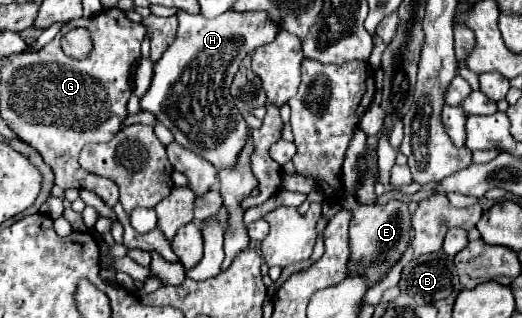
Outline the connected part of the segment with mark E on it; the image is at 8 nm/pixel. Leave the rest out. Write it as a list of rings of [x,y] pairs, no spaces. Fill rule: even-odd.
[[[345,195],[341,207],[349,207],[353,211],[353,219],[349,225],[349,247],[351,257],[347,269],[351,275],[361,275],[369,287],[375,287],[387,271],[399,263],[401,255],[407,251],[411,241],[411,213],[405,211],[405,203],[389,201],[387,205],[357,205],[355,197]]]

